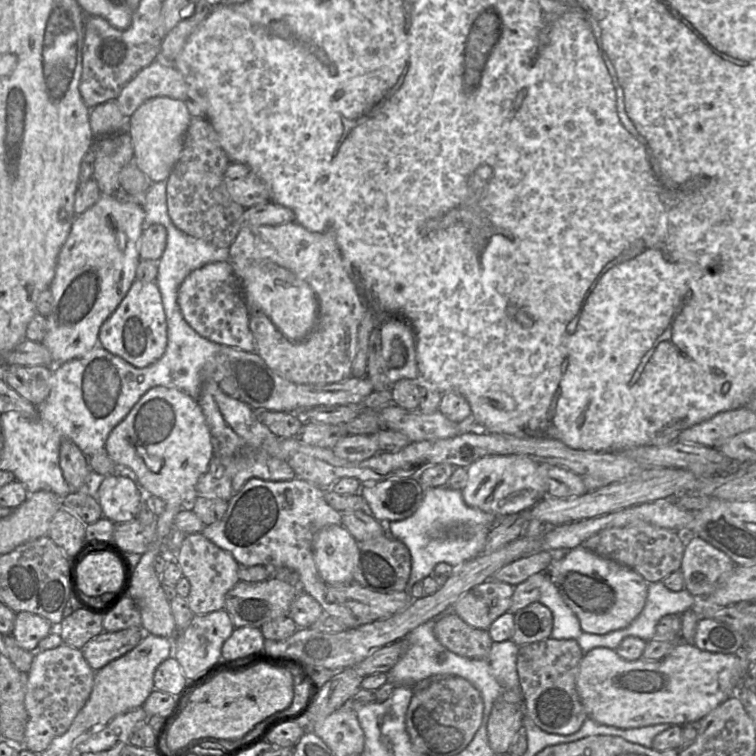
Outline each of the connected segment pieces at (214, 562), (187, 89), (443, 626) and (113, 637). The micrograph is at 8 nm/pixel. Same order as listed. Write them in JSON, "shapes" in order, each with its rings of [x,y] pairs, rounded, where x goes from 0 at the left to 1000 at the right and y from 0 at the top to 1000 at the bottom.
{"shapes":[[[[257,705],[246,709],[231,734],[231,742],[251,771],[247,795],[257,813],[296,806],[300,784],[317,769],[315,763],[317,747],[306,731],[286,722],[267,705]]],[[[214,79],[202,81],[196,87],[188,90],[164,114],[152,132],[161,151],[172,155],[193,132],[214,127],[242,134],[254,155],[271,157],[274,155],[275,134],[272,128],[250,110],[230,87]]],[[[601,810],[577,823],[574,840],[594,861],[624,872],[643,870],[652,852],[646,833],[619,827]]],[[[169,831],[155,836],[136,835],[116,848],[107,862],[116,880],[124,886],[140,881],[177,858],[190,843],[187,831]]]]}

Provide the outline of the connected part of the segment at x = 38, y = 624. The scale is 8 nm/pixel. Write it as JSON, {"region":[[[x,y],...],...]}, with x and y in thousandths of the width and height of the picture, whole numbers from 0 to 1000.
{"region":[[[25,810],[13,840],[29,858],[46,864],[50,851],[71,832],[75,831],[50,812]]]}

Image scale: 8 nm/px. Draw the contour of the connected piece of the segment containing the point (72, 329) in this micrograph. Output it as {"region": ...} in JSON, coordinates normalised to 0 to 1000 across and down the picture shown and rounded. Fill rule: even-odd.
{"region":[[[135,257],[123,272],[99,286],[77,336],[73,364],[65,378],[70,402],[67,414],[60,419],[61,440],[54,454],[67,467],[69,485],[106,474],[130,458],[135,429],[152,411],[180,369],[190,288],[190,276],[184,270],[160,266],[153,258]]]}

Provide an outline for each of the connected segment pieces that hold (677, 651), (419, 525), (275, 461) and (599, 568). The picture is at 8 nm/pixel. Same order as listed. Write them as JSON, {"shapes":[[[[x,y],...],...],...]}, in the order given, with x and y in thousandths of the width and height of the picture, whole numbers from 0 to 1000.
{"shapes":[[[[907,849],[898,851],[892,858],[888,860],[886,864],[884,864],[874,873],[852,873],[847,870],[840,874],[829,874],[821,870],[811,858],[806,858],[802,856],[790,856],[776,864],[772,864],[765,884],[762,905],[765,918],[776,942],[778,950],[782,950],[794,958],[828,964],[862,960],[868,958],[886,958],[890,960],[905,962],[907,959],[922,959],[922,956],[939,940],[942,940],[954,930],[974,918],[976,906],[979,906],[983,896],[988,889],[987,872],[988,862],[983,857],[980,862],[976,861],[971,865],[954,865],[926,860],[918,853],[911,853]]],[[[591,643],[562,646],[558,664],[548,680],[532,688],[511,692],[511,704],[529,714],[542,730],[544,758],[534,782],[542,784],[545,775],[567,762],[574,749],[582,743],[603,750],[636,734],[646,705],[656,689],[657,683],[619,669],[612,661],[610,648],[595,647]]],[[[282,501],[269,507],[261,530],[278,569],[283,604],[306,604],[323,590],[344,594],[341,608],[310,630],[307,635],[310,652],[319,648],[324,639],[333,632],[356,636],[381,636],[392,631],[388,620],[373,607],[369,578],[343,556],[340,544],[328,534],[299,522]]],[[[771,721],[755,726],[725,751],[728,767],[767,821],[771,835],[803,839],[829,829],[851,807],[857,771],[837,753],[795,737]]]]}

